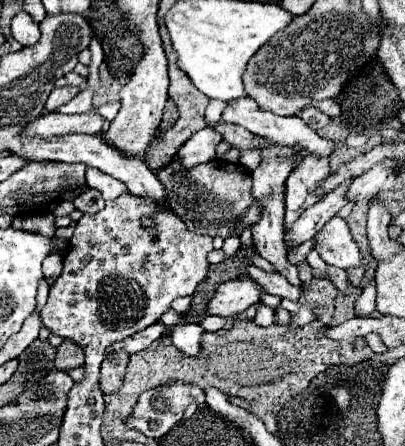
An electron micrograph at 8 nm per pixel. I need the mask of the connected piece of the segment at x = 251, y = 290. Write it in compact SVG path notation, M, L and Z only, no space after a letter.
M243 276L243 280L229 280L221 284L213 294L213 298L209 300L207 314L221 318L227 318L231 314L241 314L259 300L261 290L263 288L249 276Z

